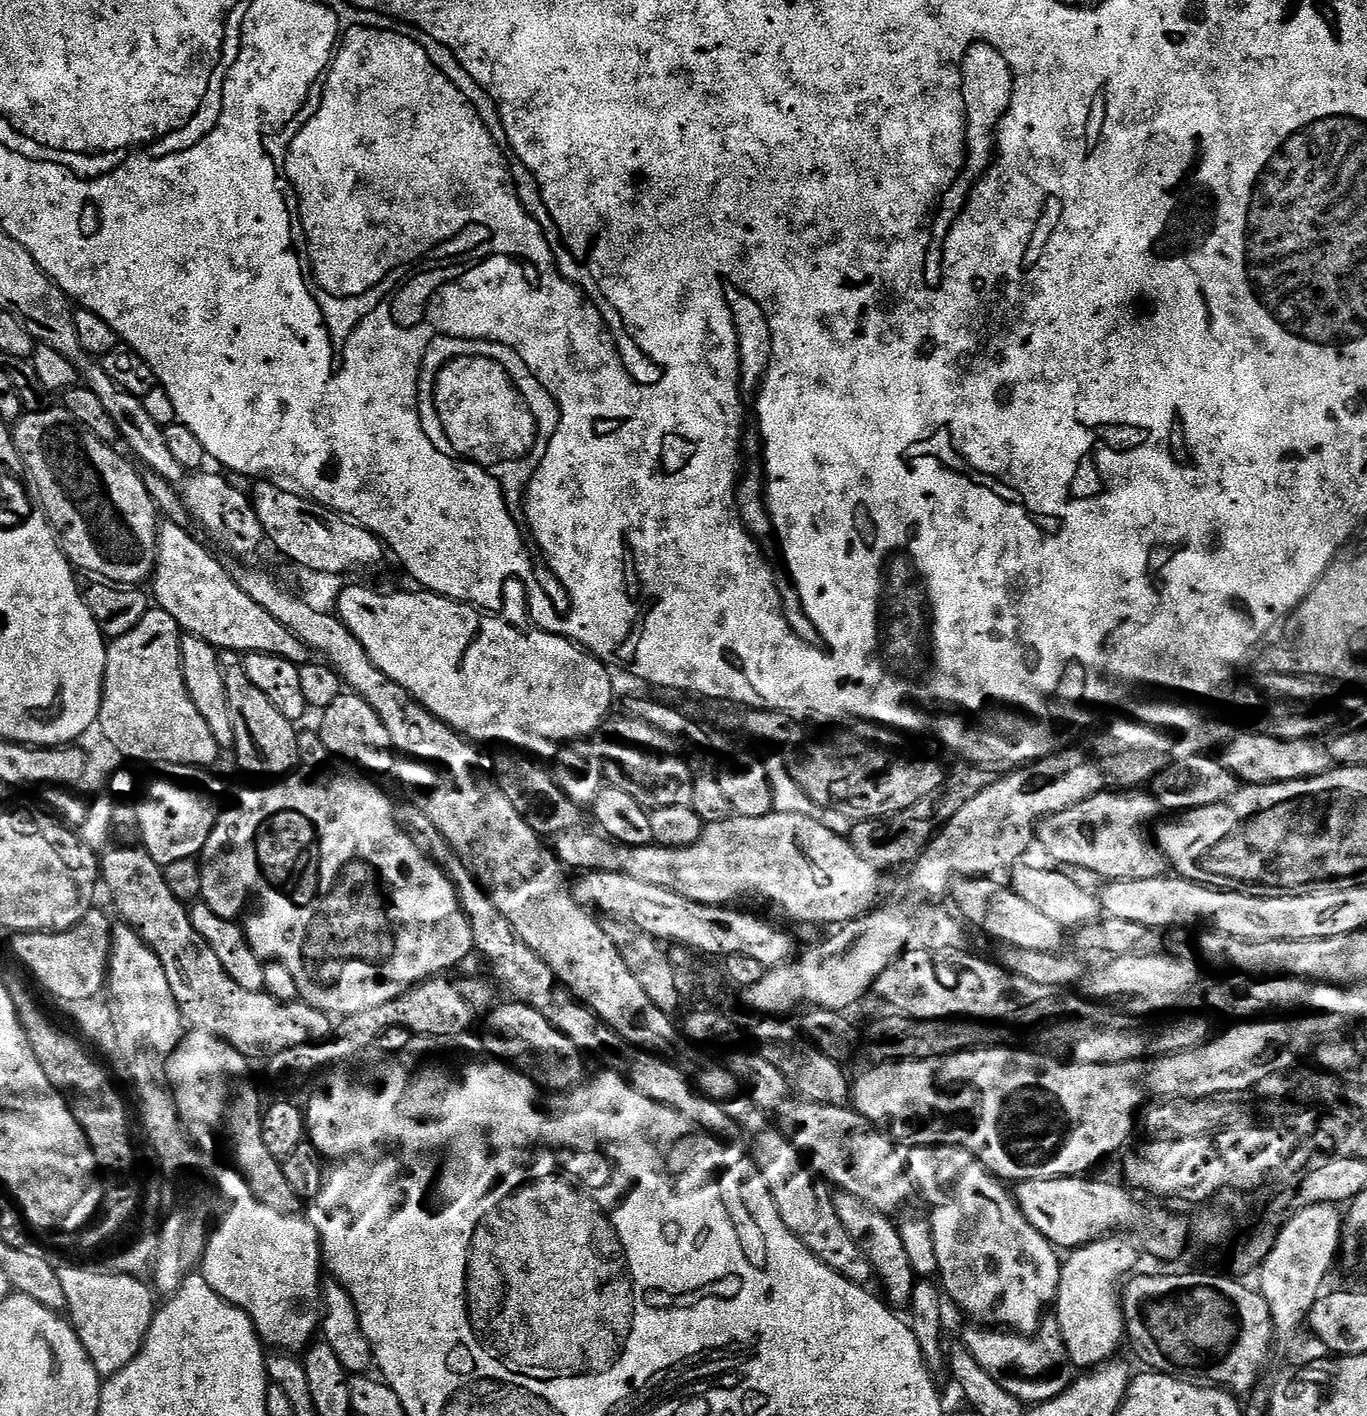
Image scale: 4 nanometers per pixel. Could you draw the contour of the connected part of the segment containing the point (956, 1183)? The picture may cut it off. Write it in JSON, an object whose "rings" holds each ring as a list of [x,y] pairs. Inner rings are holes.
{"rings":[[[935,1144],[929,1148],[914,1148],[907,1153],[908,1172],[912,1175],[912,1182],[917,1193],[920,1192],[933,1204],[936,1209],[930,1215],[932,1233],[934,1234],[934,1254],[938,1254],[938,1280],[942,1285],[942,1292],[949,1301],[953,1300],[962,1311],[968,1316],[973,1316],[973,1321],[984,1326],[995,1326],[997,1329],[1008,1329],[1021,1334],[1035,1334],[1040,1329],[1040,1324],[1044,1321],[1046,1309],[1044,1307],[1055,1305],[1056,1295],[1060,1286],[1060,1269],[1062,1267],[1062,1256],[1055,1244],[1045,1238],[1022,1214],[1022,1210],[1017,1206],[1013,1193],[1008,1192],[1003,1183],[985,1168],[984,1164],[974,1154],[970,1154],[965,1148],[958,1146],[946,1146],[945,1144]]]}

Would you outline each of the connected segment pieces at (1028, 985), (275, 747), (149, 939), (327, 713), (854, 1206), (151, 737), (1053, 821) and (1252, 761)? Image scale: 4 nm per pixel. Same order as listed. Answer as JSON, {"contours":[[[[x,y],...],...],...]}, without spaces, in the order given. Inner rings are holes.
{"contours":[[[[931,946],[925,948],[913,947],[905,951],[903,956],[885,970],[876,979],[875,995],[880,995],[888,1004],[893,1004],[895,1011],[907,1014],[913,1020],[951,1020],[953,1018],[967,1018],[972,1022],[996,1022],[1003,1016],[1019,1013],[1021,1008],[1037,1004],[1049,999],[1050,990],[1046,986],[1038,986],[1038,982],[1030,982],[1027,978],[1020,978],[1000,967],[999,963],[983,960],[980,956],[971,956],[968,950],[949,950],[937,952]]],[[[220,652],[220,665],[226,682],[226,698],[230,706],[230,714],[234,719],[234,734],[236,742],[234,753],[240,759],[240,764],[248,772],[257,772],[260,776],[280,778],[291,773],[298,764],[297,726],[286,715],[282,714],[254,682],[246,676],[244,662],[239,652]],[[292,768],[292,769],[291,769]],[[284,772],[284,773],[283,773]]],[[[143,847],[120,848],[117,852],[112,851],[105,851],[102,856],[103,887],[104,884],[108,887],[108,892],[112,895],[117,910],[120,911],[119,919],[135,929],[158,954],[166,970],[166,978],[170,978],[170,990],[174,990],[174,998],[178,1002],[180,1012],[193,1029],[219,1036],[221,1040],[227,1040],[245,1054],[253,1054],[252,1052],[275,1054],[290,1050],[294,1046],[302,1046],[304,1043],[325,1040],[331,1036],[334,1020],[328,1013],[305,1004],[299,998],[279,1000],[266,990],[262,992],[246,990],[246,986],[240,986],[230,976],[222,966],[222,962],[218,962],[218,954],[214,954],[210,942],[206,942],[206,938],[202,938],[202,934],[198,934],[198,930],[194,928],[189,905],[179,900],[174,890],[170,890],[164,877],[163,867],[156,864],[154,858],[150,858],[150,854],[144,851]]],[[[342,694],[330,702],[328,708],[323,709],[324,716],[318,723],[318,731],[325,743],[326,750],[333,757],[341,756],[349,760],[349,765],[359,766],[365,773],[388,772],[398,761],[397,753],[392,746],[390,730],[386,728],[382,718],[374,710],[370,702],[355,694]]],[[[837,1191],[833,1195],[832,1201],[838,1218],[842,1218],[842,1226],[846,1226],[846,1234],[850,1234],[850,1238],[854,1238],[854,1242],[870,1262],[878,1284],[880,1280],[881,1286],[884,1287],[883,1299],[893,1309],[911,1309],[918,1277],[914,1266],[910,1266],[906,1246],[902,1246],[902,1234],[897,1221],[889,1213],[874,1210],[874,1206],[862,1202],[862,1198],[854,1198],[854,1194],[849,1192]]],[[[156,606],[134,630],[108,644],[99,720],[103,733],[130,756],[208,766],[214,756],[222,754],[222,749],[186,690],[180,657],[181,635],[178,622]]],[[[1109,790],[1106,792],[1099,792],[1098,794],[1094,794],[1090,798],[1086,798],[1082,802],[1078,802],[1074,806],[1070,806],[1066,810],[1062,810],[1058,814],[1047,816],[1045,820],[1040,821],[1038,825],[1038,844],[1041,844],[1041,846],[1044,847],[1044,852],[1049,856],[1050,859],[1057,860],[1057,862],[1052,861],[1057,865],[1067,866],[1069,869],[1085,868],[1086,871],[1093,872],[1093,874],[1096,876],[1101,876],[1101,881],[1104,882],[1110,880],[1141,880],[1142,878],[1158,878],[1159,876],[1165,875],[1165,873],[1169,871],[1170,865],[1167,858],[1164,857],[1164,853],[1156,847],[1153,837],[1150,835],[1150,828],[1148,832],[1148,823],[1150,823],[1151,820],[1155,818],[1156,812],[1158,813],[1156,797],[1149,794],[1147,791]]],[[[1267,731],[1244,732],[1233,735],[1223,745],[1222,759],[1228,769],[1244,784],[1277,784],[1301,780],[1311,776],[1321,776],[1333,767],[1334,761],[1328,756],[1327,747],[1320,748],[1311,739],[1281,740]]]]}

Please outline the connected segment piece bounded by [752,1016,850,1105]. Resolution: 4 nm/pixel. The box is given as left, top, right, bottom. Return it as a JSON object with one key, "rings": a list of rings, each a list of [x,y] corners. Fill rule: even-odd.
{"rings":[[[760,1016],[752,1024],[752,1036],[760,1043],[758,1055],[766,1058],[770,1066],[782,1070],[786,1074],[789,1084],[797,1093],[800,1092],[805,1101],[813,1104],[842,1104],[847,1105],[850,1100],[850,1080],[844,1077],[840,1069],[839,1059],[827,1056],[821,1048],[816,1047],[807,1039],[795,1023],[784,1018],[774,1016]]]}

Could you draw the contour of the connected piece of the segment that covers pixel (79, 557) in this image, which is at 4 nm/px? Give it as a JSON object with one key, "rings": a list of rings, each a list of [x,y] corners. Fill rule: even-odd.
{"rings":[[[49,406],[43,412],[25,412],[11,425],[10,431],[27,479],[30,484],[32,480],[33,489],[40,491],[39,507],[52,523],[60,549],[73,569],[102,574],[114,582],[143,585],[156,570],[158,509],[146,490],[144,476],[136,473],[137,465],[127,455],[119,456],[113,445],[98,439],[63,406]]]}

